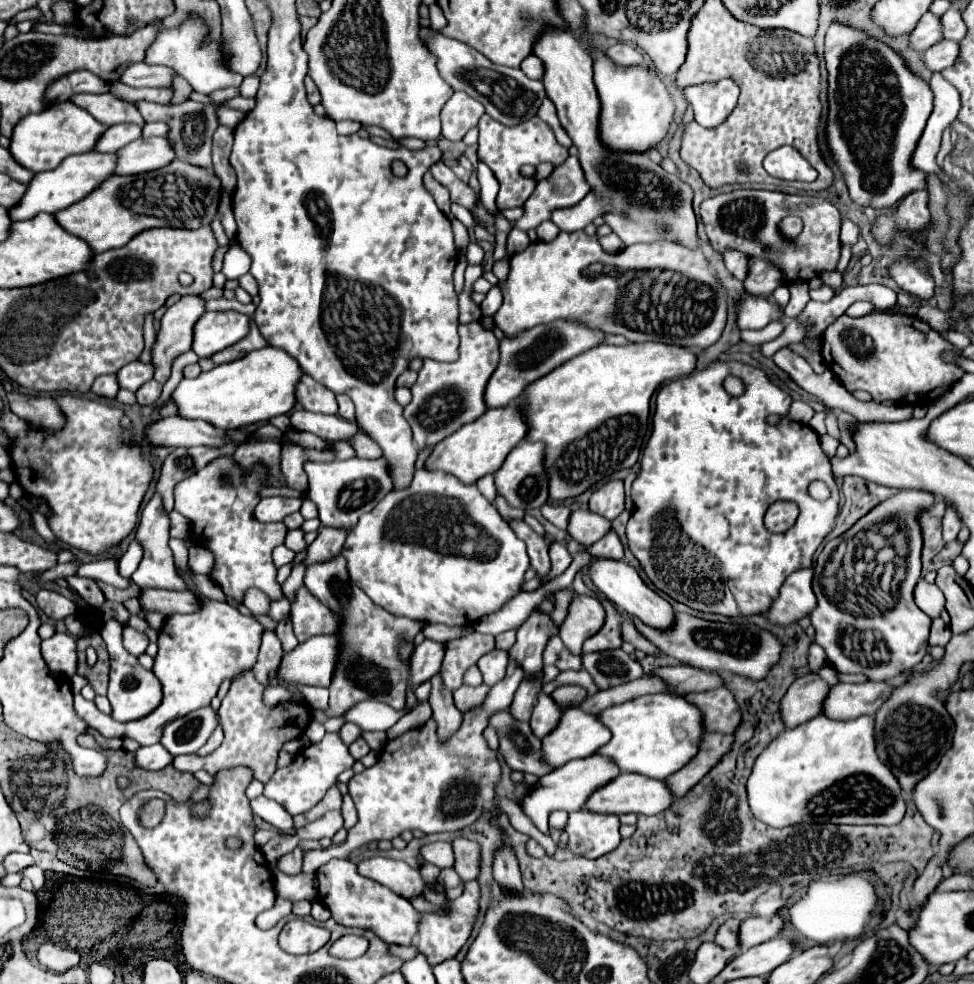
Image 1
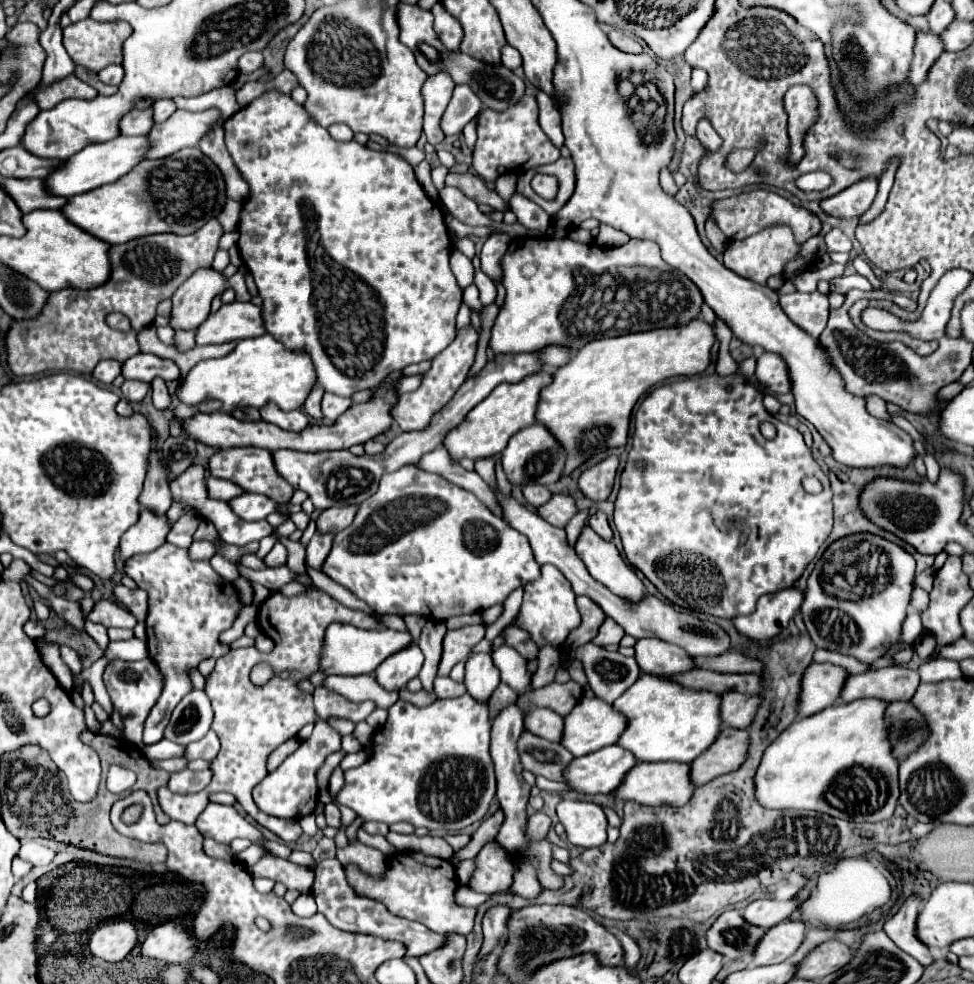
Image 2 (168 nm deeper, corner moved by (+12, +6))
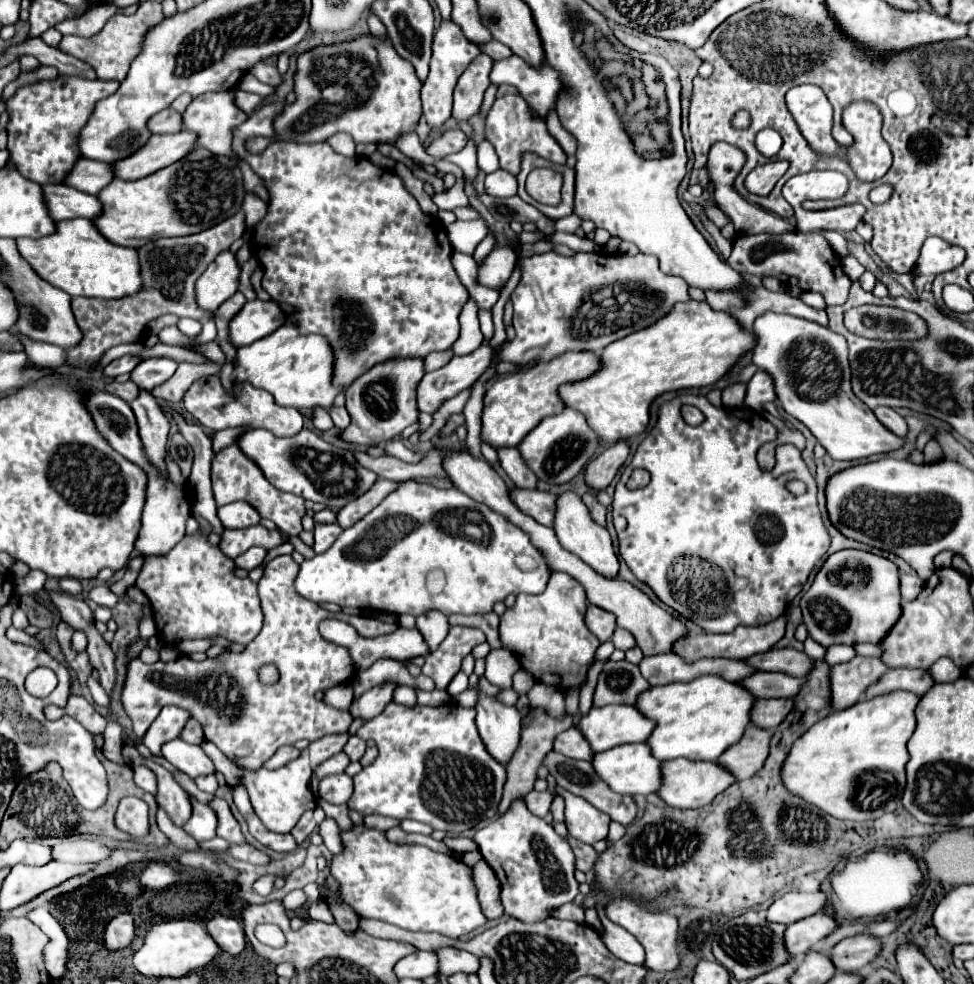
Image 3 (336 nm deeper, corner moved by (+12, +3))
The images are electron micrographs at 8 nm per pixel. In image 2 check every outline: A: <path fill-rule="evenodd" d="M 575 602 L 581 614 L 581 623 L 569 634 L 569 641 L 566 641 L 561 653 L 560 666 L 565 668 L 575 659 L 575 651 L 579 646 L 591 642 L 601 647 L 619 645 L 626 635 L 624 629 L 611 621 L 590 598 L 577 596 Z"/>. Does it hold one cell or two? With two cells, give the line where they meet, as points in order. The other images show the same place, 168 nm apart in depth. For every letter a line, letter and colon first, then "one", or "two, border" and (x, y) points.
A: two, border (606, 616), (598, 629), (592, 641)

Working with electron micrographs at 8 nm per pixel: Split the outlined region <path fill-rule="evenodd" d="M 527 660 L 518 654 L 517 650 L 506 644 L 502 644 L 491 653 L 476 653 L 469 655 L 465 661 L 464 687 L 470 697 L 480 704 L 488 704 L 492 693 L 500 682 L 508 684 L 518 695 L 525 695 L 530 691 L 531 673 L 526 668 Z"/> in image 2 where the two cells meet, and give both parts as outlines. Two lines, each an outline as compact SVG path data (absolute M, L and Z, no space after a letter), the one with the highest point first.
M502 644L493 652L492 662L498 668L501 682L508 684L518 695L525 695L530 691L531 673L526 668L527 660L518 654L517 650Z
M491 653L469 655L465 661L463 683L470 697L480 704L488 704L500 682L500 673L492 662Z

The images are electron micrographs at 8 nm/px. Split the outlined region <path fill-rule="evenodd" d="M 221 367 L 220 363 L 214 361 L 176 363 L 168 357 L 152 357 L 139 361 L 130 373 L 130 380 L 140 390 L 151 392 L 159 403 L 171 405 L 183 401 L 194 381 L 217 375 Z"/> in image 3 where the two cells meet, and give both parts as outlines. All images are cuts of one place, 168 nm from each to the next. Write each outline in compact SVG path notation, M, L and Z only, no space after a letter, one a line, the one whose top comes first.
M152 357L140 360L135 369L130 373L130 380L140 390L152 392L153 389L168 381L176 372L178 363L168 357Z
M206 361L206 363L178 363L176 372L168 381L158 385L151 392L152 396L165 404L174 404L183 401L183 397L192 386L194 381L201 379L201 377L210 377L217 375L222 365L214 361Z

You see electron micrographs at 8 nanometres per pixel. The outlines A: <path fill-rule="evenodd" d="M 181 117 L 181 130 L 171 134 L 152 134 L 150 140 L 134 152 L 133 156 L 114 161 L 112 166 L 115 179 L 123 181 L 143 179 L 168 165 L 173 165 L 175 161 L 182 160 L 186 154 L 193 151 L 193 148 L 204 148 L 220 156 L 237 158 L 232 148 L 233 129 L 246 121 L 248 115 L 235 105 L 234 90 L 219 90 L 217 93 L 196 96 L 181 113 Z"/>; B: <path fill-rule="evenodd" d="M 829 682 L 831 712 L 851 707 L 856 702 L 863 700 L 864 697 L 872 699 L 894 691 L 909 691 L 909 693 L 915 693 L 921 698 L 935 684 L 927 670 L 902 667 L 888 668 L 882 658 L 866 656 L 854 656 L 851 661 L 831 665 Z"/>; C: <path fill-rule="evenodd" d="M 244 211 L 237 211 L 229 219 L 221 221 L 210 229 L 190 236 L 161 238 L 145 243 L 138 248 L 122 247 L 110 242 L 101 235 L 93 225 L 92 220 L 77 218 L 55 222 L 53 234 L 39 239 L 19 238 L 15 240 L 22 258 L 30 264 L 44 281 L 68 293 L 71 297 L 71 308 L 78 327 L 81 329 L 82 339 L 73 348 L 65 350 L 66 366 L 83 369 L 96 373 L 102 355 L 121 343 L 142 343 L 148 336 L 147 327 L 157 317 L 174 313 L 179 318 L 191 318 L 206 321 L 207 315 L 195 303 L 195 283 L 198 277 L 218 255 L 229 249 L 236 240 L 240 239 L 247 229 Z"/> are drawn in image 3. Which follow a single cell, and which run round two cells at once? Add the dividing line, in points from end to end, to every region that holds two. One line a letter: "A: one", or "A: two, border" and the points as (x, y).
A: two, border (181, 130), (188, 129), (196, 135), (193, 147)
B: two, border (889, 668), (865, 689), (864, 696)
C: two, border (137, 248), (142, 283), (136, 292), (118, 298), (88, 296), (71, 298)

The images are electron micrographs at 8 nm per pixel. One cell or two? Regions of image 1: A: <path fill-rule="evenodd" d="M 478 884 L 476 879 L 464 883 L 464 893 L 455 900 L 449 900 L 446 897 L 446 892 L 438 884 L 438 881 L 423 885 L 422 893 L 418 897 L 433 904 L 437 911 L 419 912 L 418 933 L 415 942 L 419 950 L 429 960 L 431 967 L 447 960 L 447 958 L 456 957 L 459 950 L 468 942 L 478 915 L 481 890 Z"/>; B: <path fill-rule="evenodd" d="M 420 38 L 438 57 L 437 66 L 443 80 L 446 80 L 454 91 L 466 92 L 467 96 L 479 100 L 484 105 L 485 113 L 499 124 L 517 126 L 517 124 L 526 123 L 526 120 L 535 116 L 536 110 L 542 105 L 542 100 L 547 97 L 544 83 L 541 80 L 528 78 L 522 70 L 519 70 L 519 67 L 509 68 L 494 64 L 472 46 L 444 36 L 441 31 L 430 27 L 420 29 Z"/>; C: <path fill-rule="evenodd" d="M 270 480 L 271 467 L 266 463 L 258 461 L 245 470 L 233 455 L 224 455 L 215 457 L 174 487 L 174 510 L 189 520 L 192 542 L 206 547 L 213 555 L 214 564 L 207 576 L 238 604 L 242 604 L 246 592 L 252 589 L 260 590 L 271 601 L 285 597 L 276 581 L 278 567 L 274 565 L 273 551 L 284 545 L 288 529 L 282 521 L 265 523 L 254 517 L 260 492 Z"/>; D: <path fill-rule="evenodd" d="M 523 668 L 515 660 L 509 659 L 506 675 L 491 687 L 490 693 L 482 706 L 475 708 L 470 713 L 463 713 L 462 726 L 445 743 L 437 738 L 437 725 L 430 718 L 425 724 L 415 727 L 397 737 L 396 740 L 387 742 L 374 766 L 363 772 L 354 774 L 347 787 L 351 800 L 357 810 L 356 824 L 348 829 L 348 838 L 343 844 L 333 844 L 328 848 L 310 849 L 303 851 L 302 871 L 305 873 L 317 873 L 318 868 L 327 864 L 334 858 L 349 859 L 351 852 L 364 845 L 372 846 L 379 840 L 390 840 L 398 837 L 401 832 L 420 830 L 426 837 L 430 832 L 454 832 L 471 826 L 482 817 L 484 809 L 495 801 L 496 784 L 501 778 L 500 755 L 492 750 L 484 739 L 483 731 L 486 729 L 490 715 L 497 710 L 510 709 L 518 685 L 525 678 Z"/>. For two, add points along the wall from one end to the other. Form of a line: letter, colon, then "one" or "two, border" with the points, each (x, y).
A: one
B: one
C: one
D: one

